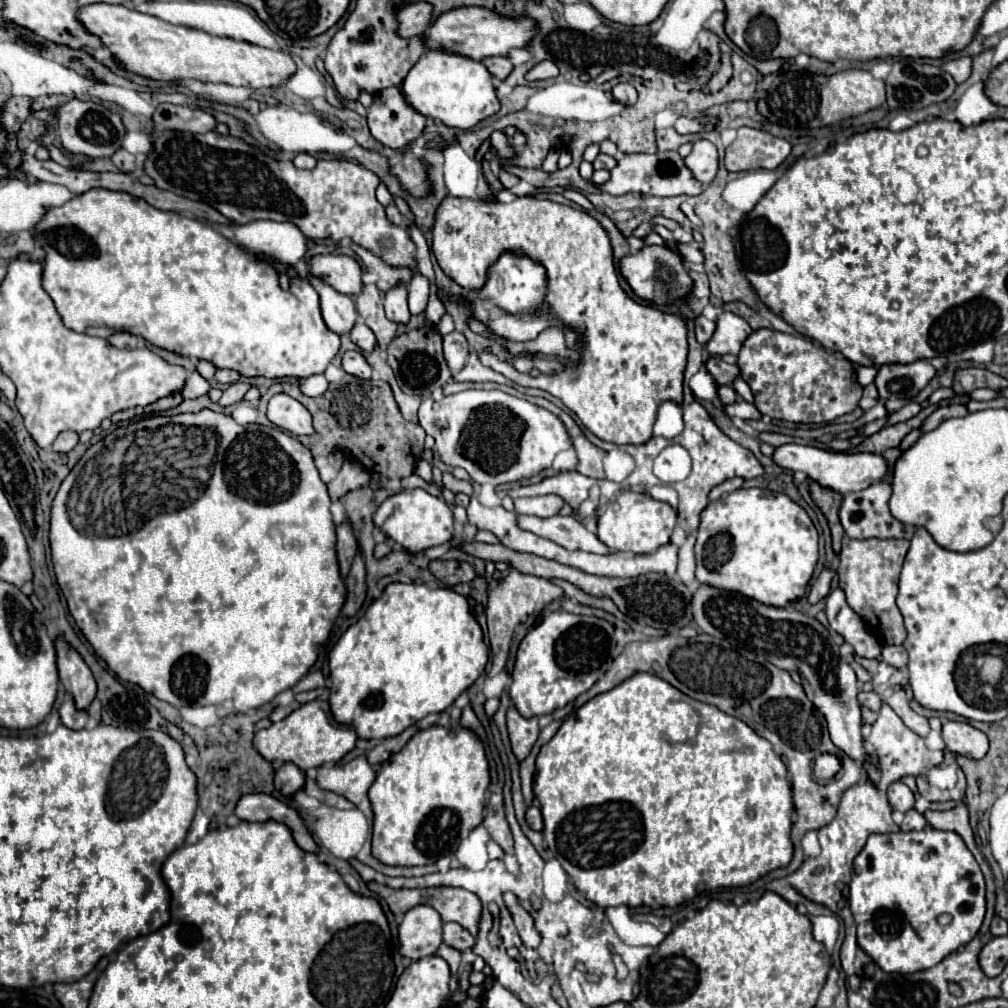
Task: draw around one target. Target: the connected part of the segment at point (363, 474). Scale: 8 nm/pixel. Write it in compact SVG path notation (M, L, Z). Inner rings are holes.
M347 459L339 471L339 475L327 483L329 487L329 497L333 501L337 501L341 495L345 495L347 491L353 491L353 489L361 489L363 485L369 483L369 471L359 463L359 461L351 461Z

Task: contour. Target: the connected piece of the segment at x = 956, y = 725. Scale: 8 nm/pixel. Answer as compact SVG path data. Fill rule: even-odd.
M959 721L943 723L943 741L953 753L971 759L985 757L989 749L989 741L985 733L971 727L969 723L959 723Z

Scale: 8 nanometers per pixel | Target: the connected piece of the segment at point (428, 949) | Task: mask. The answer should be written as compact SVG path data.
M417 905L405 913L405 919L399 925L401 955L411 961L435 955L441 945L441 915L429 905Z

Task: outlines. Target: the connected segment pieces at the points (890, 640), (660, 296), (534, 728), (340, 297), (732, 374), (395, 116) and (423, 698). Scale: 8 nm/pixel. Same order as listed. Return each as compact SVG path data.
M853 539L849 547L841 549L839 553L839 587L845 591L849 607L857 611L861 617L865 617L869 631L877 635L883 645L901 645L907 635L903 617L895 605L897 581L907 549L907 539Z
M647 245L635 253L625 255L623 259L619 259L619 273L625 277L631 291L639 299L653 305L671 305L679 299L689 299L693 289L693 279L689 277L683 259L669 247L661 245Z
M509 707L507 711L507 729L509 729L509 739L511 739L511 747L513 753L517 755L519 761L523 761L531 747L535 745L537 737L539 737L539 725L537 725L537 717L523 717L517 707Z
M323 285L319 291L321 297L321 313L329 329L335 333L349 333L357 321L357 309L349 295L335 291L331 285Z
M715 355L709 357L709 361L705 363L705 369L711 373L711 377L717 381L717 385L731 385L733 379L739 375L737 365L729 365L721 357L715 357Z
M401 85L373 93L373 103L367 109L371 135L391 149L405 149L425 129L427 117L413 111L401 95Z
M389 583L383 595L351 625L329 655L331 713L337 723L353 725L361 739L395 737L429 713L441 713L475 683L489 659L479 621L469 613L463 595L449 587L427 587L415 583Z

